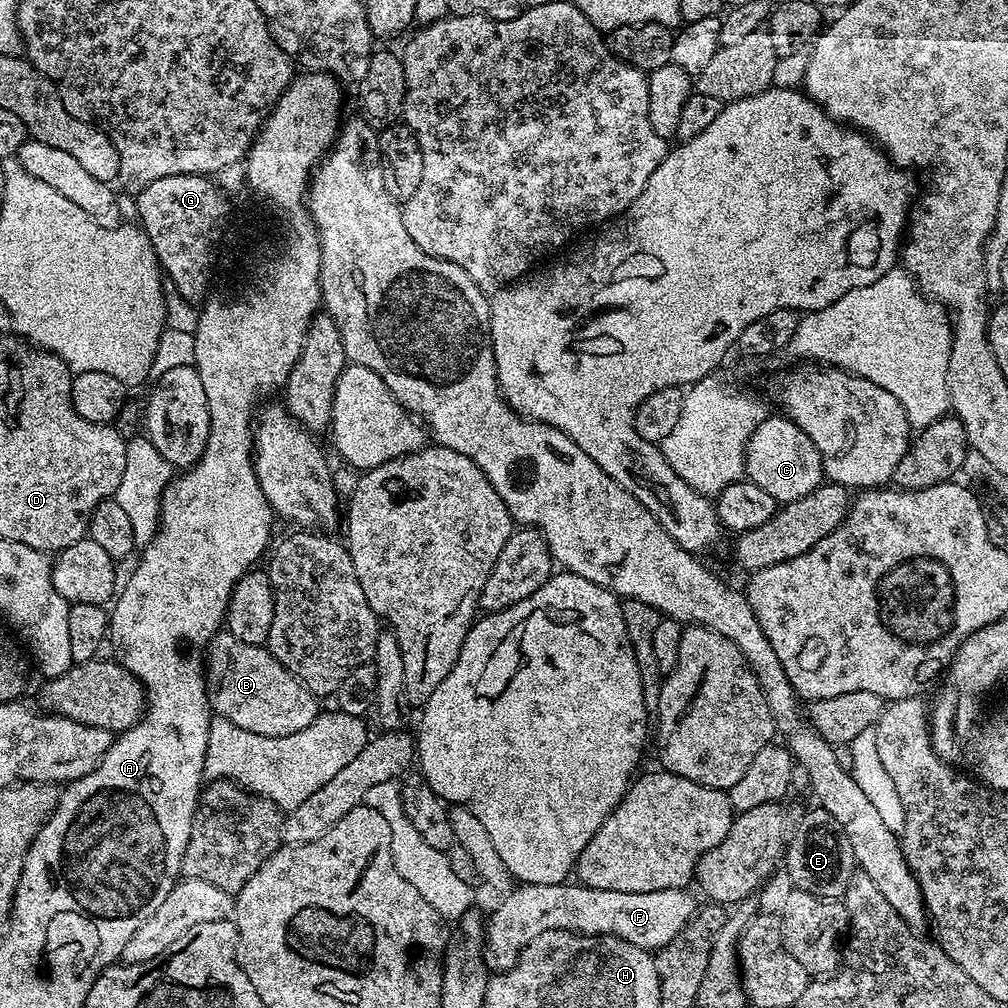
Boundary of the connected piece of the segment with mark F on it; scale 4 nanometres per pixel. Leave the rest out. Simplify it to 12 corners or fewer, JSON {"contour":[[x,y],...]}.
{"contour":[[520,884],[487,917],[484,958],[514,966],[546,930],[657,950],[660,898],[683,932],[690,893]]}

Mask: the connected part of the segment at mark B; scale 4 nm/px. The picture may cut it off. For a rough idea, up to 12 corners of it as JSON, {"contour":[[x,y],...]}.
{"contour":[[221,630],[208,703],[250,734],[286,738],[318,697],[267,647]]}

